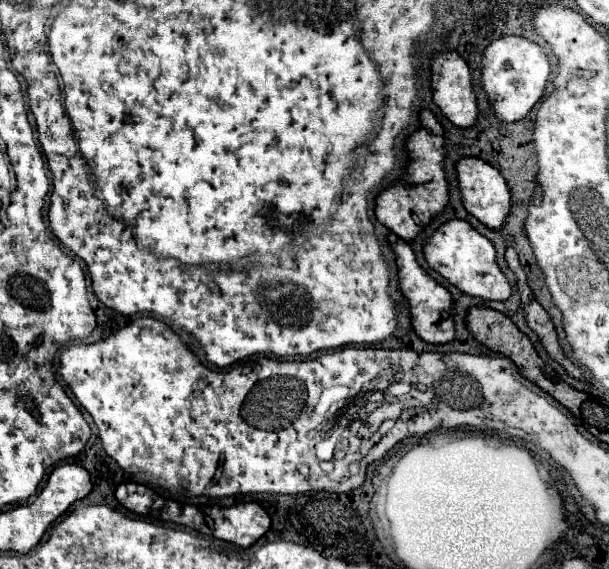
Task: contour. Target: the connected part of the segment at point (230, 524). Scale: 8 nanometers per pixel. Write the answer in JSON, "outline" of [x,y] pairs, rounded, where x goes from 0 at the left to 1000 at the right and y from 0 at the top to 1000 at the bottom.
{"outline":[[[420,882],[388,884],[378,891],[343,889],[338,903],[351,916],[353,946],[407,963],[443,928],[443,907]]]}

